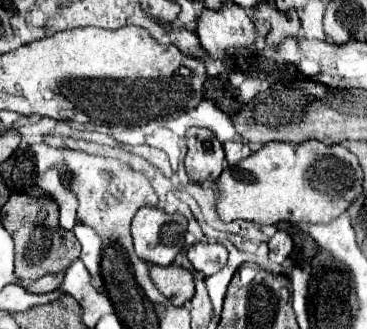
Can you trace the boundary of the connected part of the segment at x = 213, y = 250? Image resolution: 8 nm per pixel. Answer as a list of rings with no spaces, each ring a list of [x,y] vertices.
[[[201,241],[201,243],[189,247],[187,257],[189,257],[191,265],[195,267],[195,271],[209,277],[225,265],[227,249],[215,241]]]

